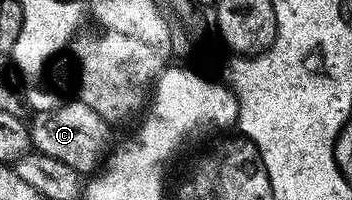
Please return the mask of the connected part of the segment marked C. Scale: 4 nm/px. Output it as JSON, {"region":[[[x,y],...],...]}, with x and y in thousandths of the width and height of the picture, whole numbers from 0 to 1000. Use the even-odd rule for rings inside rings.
{"region":[[[205,495],[193,525],[168,515],[153,545],[114,545],[97,575],[102,585],[82,605],[85,740],[97,760],[139,775],[139,795],[173,795],[173,815],[196,815],[196,835],[207,835],[230,875],[256,870],[273,840],[270,765],[290,770],[307,740],[310,615],[287,575],[276,575],[264,535],[253,535],[239,505]]]}

